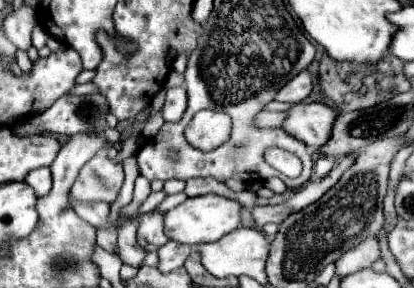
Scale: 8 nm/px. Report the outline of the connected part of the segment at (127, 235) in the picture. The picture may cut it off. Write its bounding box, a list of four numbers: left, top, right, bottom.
[118,220,148,268]

